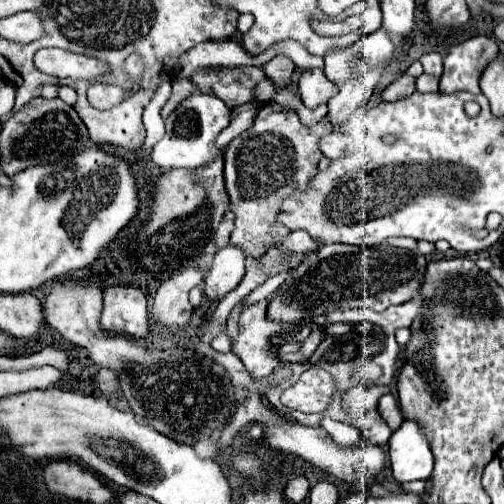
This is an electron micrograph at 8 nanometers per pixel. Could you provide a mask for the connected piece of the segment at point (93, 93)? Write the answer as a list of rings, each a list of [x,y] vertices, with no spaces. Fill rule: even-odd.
[[[94,83],[88,87],[88,101],[96,109],[110,109],[110,107],[118,105],[124,97],[128,97],[128,95],[122,89],[112,87],[112,85]]]

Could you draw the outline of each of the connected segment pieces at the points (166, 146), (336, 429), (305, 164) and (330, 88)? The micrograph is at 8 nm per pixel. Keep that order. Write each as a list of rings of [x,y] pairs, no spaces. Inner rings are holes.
[[[196,91],[188,97],[168,119],[166,119],[166,135],[154,145],[152,149],[152,163],[160,169],[174,169],[174,167],[204,167],[216,161],[222,151],[216,147],[216,137],[222,129],[230,123],[230,109],[226,103],[214,95]]]
[[[324,417],[320,425],[330,433],[330,437],[332,437],[338,445],[354,447],[354,445],[358,445],[358,441],[360,441],[360,431],[358,431],[354,425],[348,425],[348,423],[342,423],[342,421],[334,421],[334,419],[330,419],[330,417]]]
[[[268,101],[260,107],[252,127],[228,143],[224,149],[224,179],[230,211],[236,215],[234,231],[230,235],[232,245],[240,247],[254,259],[260,259],[270,247],[282,243],[290,235],[290,229],[284,229],[284,225],[276,221],[280,201],[284,201],[286,195],[306,189],[322,159],[318,141],[330,131],[332,125],[326,119],[308,129],[292,109],[280,109],[276,107],[276,101]]]
[[[308,69],[300,75],[298,91],[308,109],[314,109],[322,103],[328,103],[336,95],[336,85],[326,79],[322,69]]]

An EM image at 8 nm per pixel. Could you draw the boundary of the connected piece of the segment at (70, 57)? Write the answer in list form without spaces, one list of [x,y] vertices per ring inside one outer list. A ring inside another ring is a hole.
[[[40,49],[34,55],[34,65],[38,71],[52,77],[68,79],[96,79],[108,75],[110,67],[104,61],[80,53],[70,53],[62,49]]]

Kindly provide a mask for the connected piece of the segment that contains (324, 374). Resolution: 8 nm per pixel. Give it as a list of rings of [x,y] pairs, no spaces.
[[[310,367],[300,375],[296,385],[282,393],[282,403],[302,413],[318,413],[328,407],[334,391],[330,373],[320,367]]]

